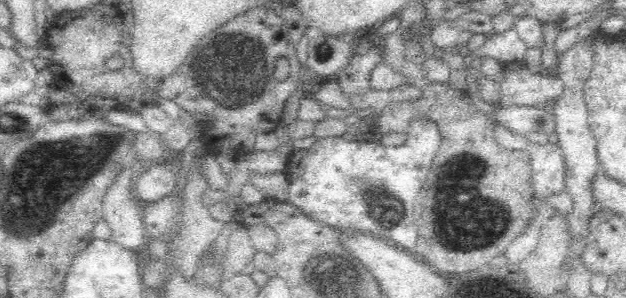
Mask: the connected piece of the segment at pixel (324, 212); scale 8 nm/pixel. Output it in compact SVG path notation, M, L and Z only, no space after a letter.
M424 117L410 119L408 141L400 147L382 147L379 141L362 139L349 142L341 137L316 140L308 149L296 148L290 154L284 173L289 183L287 201L299 207L308 219L368 231L378 239L390 239L410 249L418 229L414 201L438 147L438 125Z

